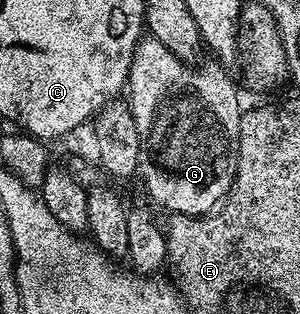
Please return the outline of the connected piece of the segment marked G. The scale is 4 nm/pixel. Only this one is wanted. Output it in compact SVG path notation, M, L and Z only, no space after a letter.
M151 38L141 39L137 44L132 65L136 67L136 72L128 72L126 85L127 91L132 91L130 109L136 119L143 151L160 171L149 174L148 190L162 207L168 208L169 213L207 216L227 200L228 192L236 181L242 115L240 96L223 67L195 68L195 63L180 60L169 48L162 46L162 42Z

